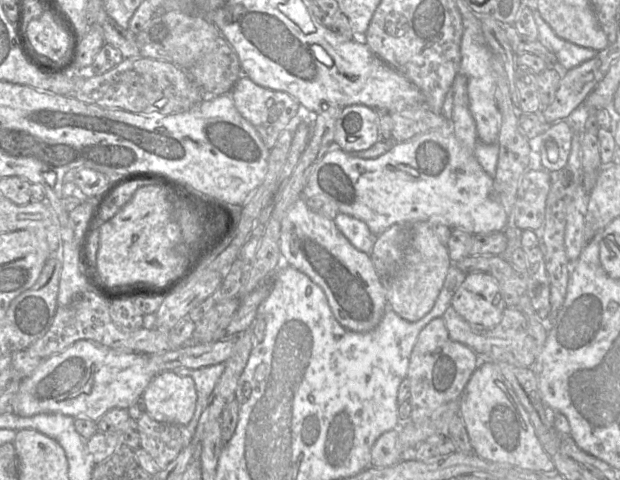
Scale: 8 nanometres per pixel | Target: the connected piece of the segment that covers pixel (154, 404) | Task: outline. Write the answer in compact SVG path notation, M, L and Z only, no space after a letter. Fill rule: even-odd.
M174 371L157 374L142 394L146 413L154 420L186 426L192 419L197 403L194 380Z

